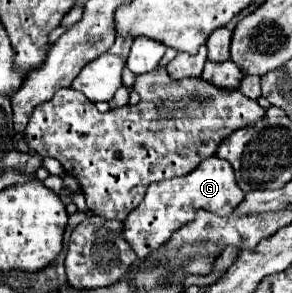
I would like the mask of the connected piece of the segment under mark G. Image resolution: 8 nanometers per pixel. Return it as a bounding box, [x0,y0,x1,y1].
[125,155,245,259]

